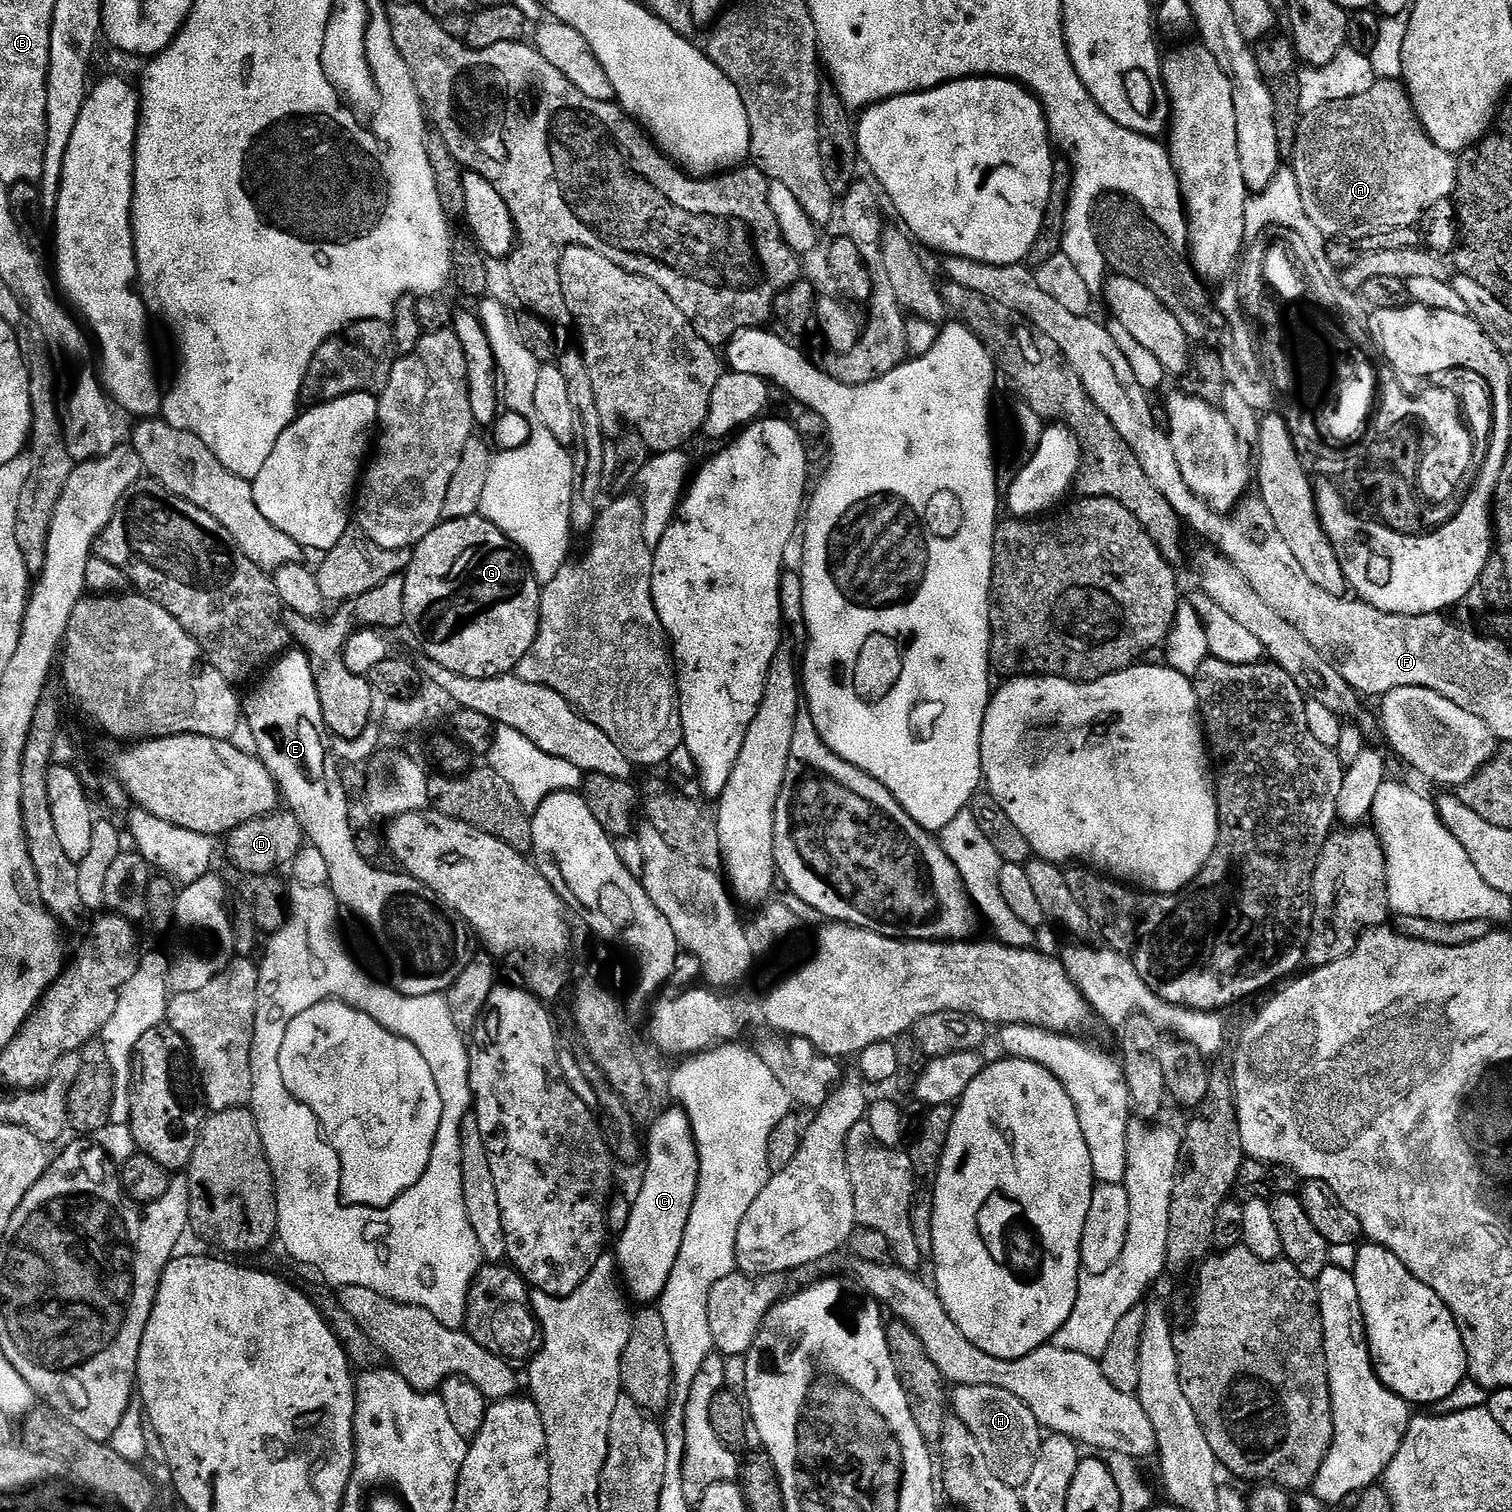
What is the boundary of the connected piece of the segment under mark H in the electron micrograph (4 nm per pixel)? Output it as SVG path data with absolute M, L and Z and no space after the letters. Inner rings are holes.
M962 1385L951 1393L950 1408L954 1416L965 1424L966 1429L978 1442L978 1450L987 1468L1006 1484L1014 1489L1023 1489L1025 1482L1030 1478L1030 1472L1034 1469L1036 1455L1039 1453L1042 1441L1042 1429L1034 1414L1014 1394L997 1386Z

